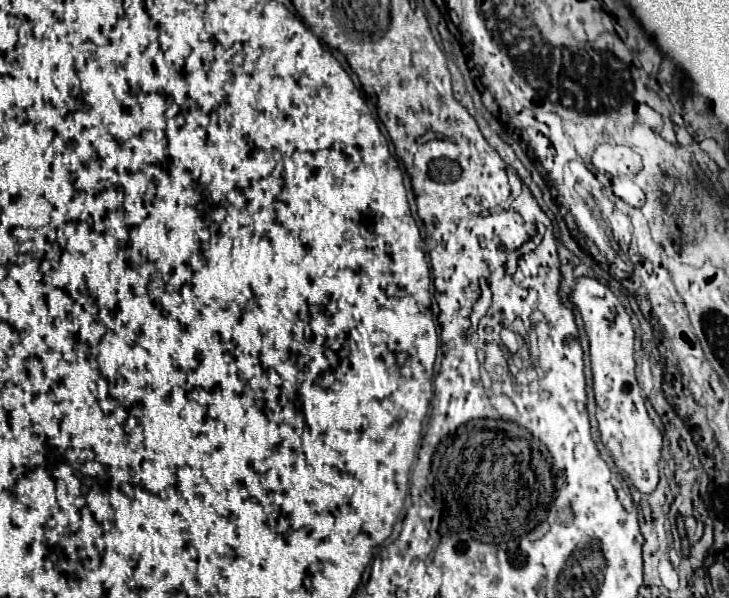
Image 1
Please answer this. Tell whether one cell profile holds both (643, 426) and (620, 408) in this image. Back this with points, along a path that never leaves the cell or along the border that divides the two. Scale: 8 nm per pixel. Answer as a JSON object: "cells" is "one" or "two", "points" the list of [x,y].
{"cells":"one","points":[[630,420]]}

